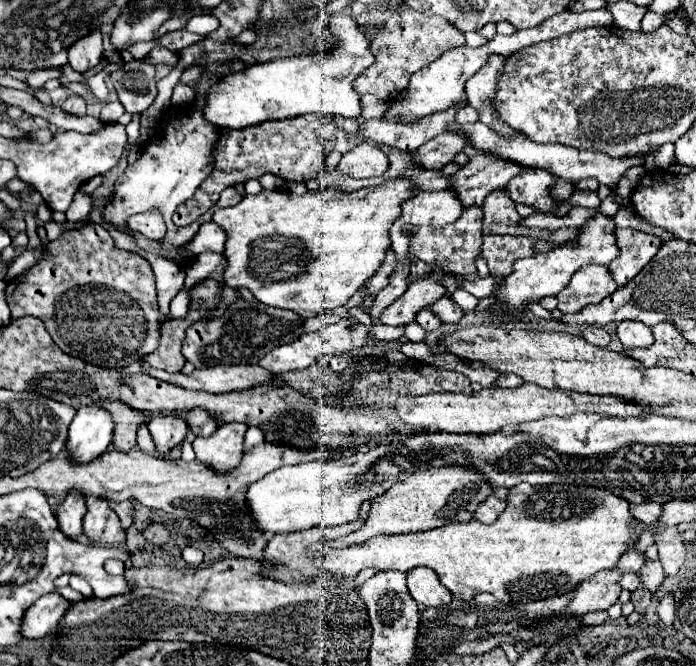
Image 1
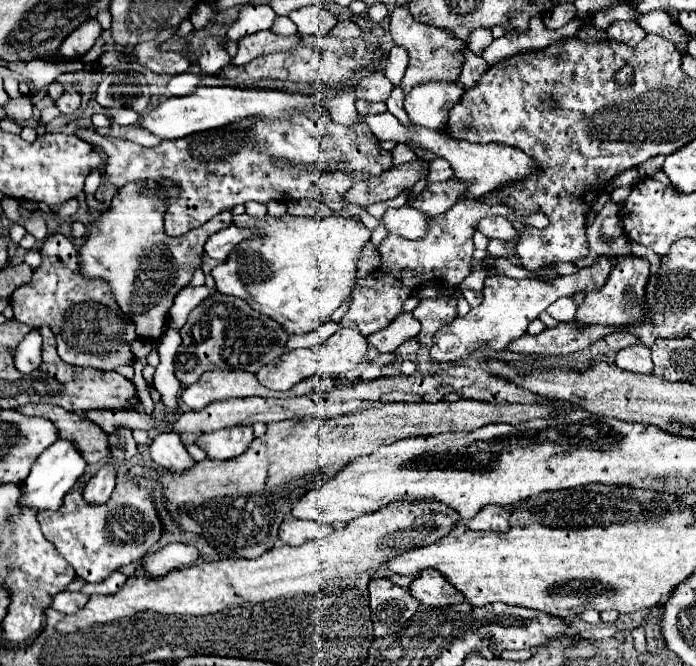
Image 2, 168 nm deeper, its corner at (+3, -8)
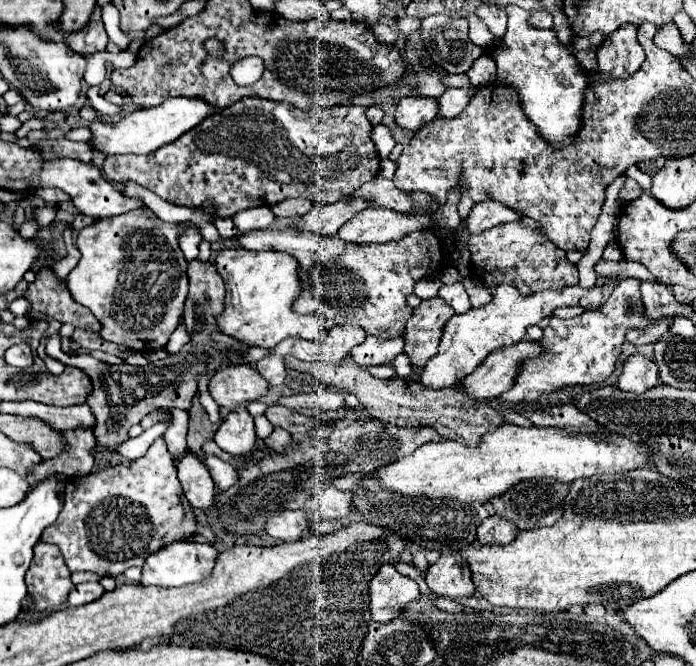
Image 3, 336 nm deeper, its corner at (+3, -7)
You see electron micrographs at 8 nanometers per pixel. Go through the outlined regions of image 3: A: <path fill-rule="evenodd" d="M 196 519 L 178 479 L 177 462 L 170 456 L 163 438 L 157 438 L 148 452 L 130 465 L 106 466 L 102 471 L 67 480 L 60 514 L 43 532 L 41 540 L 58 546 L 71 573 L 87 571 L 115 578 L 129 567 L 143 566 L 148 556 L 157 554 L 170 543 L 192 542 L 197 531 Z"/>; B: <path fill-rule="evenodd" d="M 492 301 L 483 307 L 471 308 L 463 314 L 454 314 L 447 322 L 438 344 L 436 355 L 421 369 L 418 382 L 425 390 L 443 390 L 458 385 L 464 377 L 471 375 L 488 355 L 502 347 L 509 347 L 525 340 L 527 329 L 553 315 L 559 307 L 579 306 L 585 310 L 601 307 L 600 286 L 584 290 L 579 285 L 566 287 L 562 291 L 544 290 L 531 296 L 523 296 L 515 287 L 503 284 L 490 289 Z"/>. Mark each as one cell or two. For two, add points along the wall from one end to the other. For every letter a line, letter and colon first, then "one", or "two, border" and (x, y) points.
A: one
B: one

